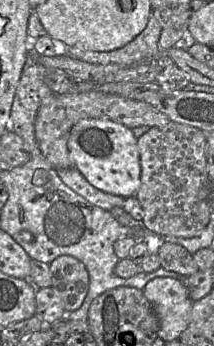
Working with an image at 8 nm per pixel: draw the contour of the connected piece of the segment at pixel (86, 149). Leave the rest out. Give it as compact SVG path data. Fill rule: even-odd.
M83 119L71 128L68 150L75 168L95 188L124 199L136 196L141 184L141 165L132 129L107 119Z

